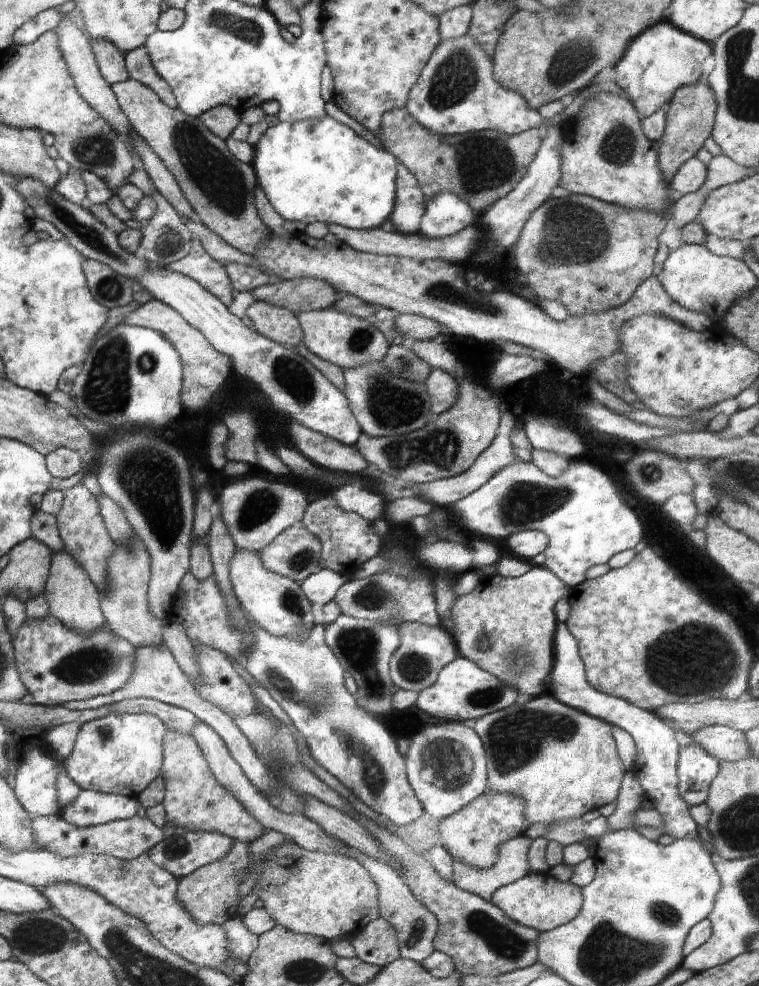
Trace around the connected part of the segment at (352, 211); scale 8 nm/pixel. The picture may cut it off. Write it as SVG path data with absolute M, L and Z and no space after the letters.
M328 114L318 120L282 122L268 127L255 144L253 169L258 185L270 204L284 220L303 224L337 224L352 229L368 230L389 220L396 202L396 158L386 149L374 146L348 126Z

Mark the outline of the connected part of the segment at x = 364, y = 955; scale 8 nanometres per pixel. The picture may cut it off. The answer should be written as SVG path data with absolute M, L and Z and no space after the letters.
M382 916L355 934L350 944L356 957L368 964L383 967L400 957L396 934Z

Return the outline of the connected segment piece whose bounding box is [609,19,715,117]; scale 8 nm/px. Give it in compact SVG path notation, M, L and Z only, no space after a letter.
M662 20L647 28L630 43L622 58L609 72L637 112L650 116L672 100L678 88L696 84L714 68L712 44Z

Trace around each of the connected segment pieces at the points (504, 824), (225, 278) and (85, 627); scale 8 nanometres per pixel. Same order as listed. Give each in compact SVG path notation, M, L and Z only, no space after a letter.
M487 789L468 806L440 820L438 832L442 846L453 860L462 860L472 868L492 868L498 862L500 844L524 835L525 830L531 825L530 820L524 818L524 808L526 804L520 796L500 794Z
M196 236L192 240L190 252L182 260L172 262L164 268L184 274L184 276L190 276L204 290L208 290L212 296L216 296L224 306L227 308L232 306L232 302L234 302L233 286L225 265L214 260L202 247L202 243Z
M60 550L54 554L44 596L48 602L49 614L62 620L68 628L76 628L80 632L90 634L90 632L98 631L106 623L106 617L102 611L102 598L99 596L95 582L88 576L80 560L76 560L76 556L72 556L66 550Z

